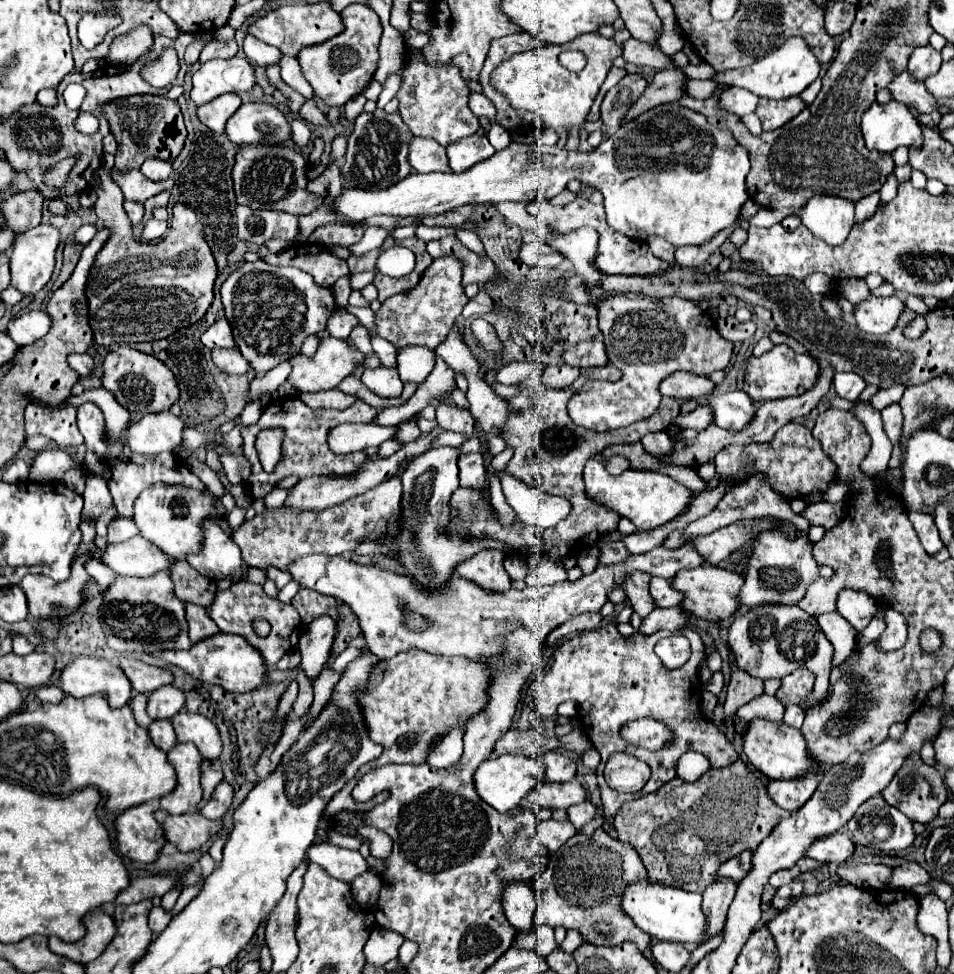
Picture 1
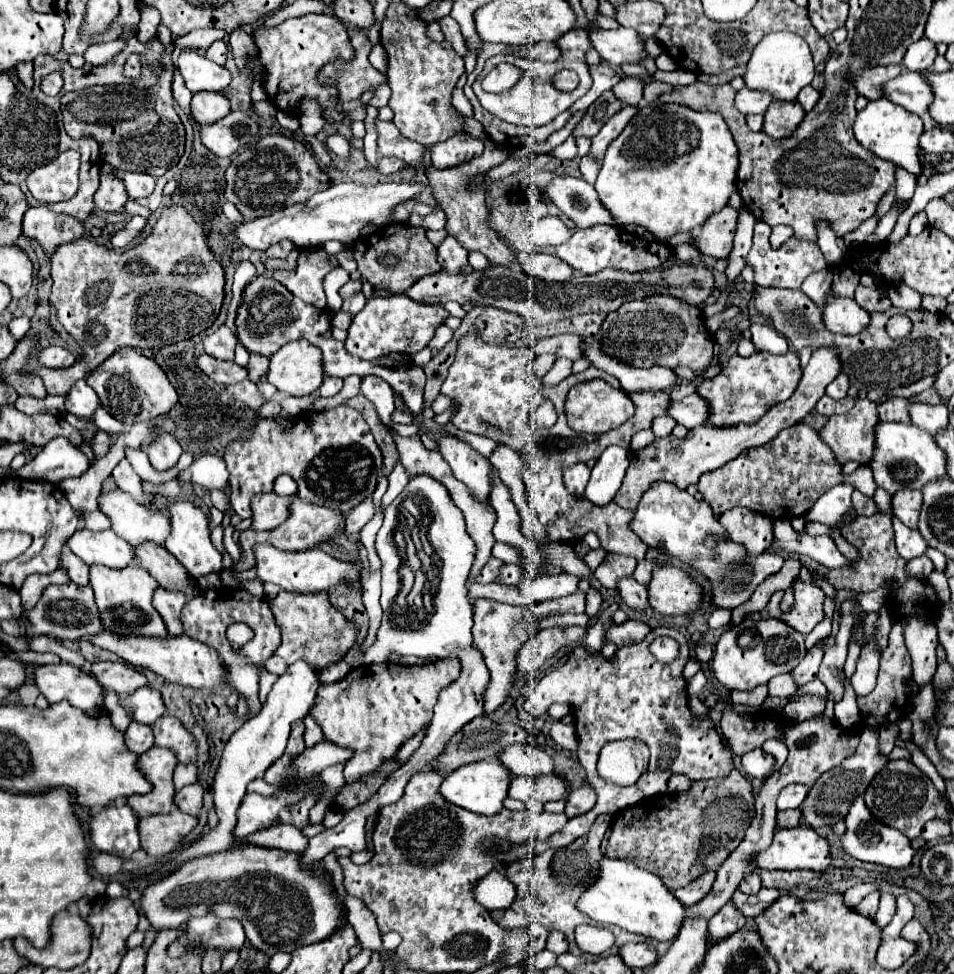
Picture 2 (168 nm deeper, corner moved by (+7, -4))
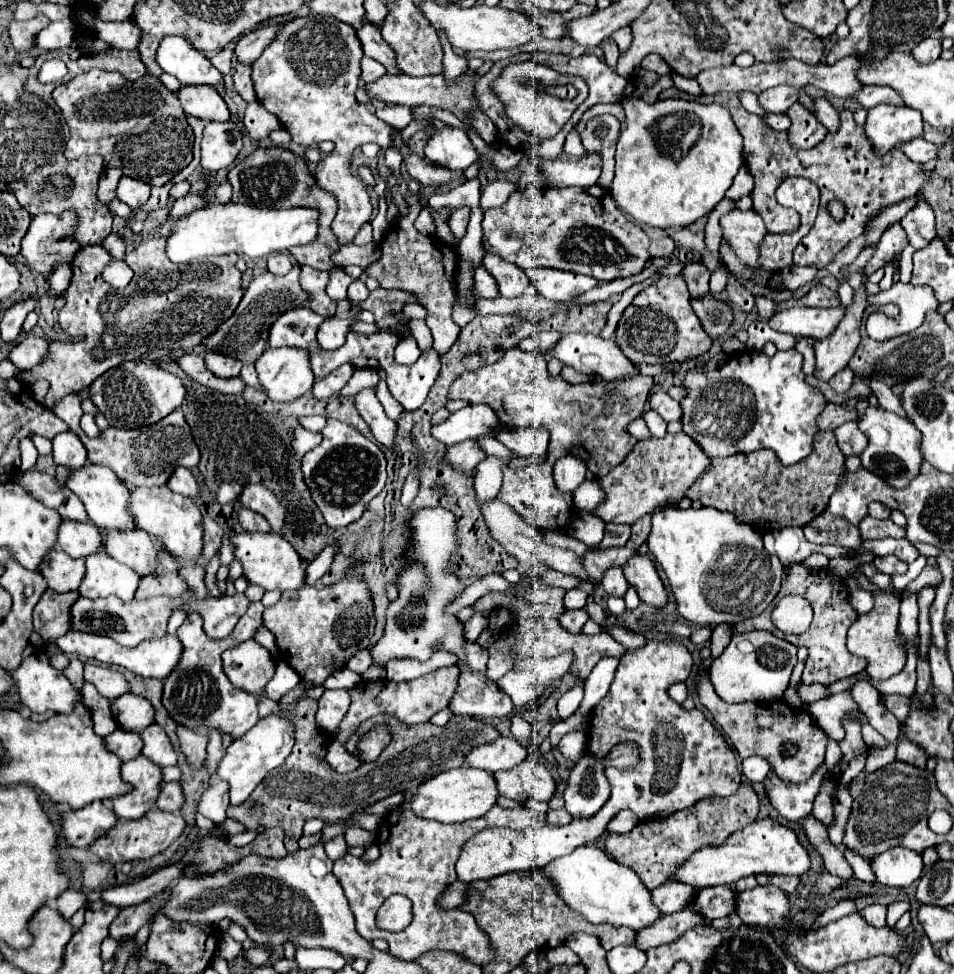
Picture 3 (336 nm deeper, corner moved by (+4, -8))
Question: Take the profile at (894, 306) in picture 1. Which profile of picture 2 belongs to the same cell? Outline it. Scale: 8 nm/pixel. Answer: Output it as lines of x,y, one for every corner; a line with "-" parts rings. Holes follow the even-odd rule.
831,299
823,307
823,321
825,327
833,333
843,333
843,335
855,335
865,325
869,325
869,313
861,309
855,299

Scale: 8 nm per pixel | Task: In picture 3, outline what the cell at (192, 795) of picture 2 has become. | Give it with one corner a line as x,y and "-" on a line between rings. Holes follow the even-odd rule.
164,783
164,791
160,793
156,807
162,811
170,811
170,813
180,813
182,805
184,805
184,791
180,783

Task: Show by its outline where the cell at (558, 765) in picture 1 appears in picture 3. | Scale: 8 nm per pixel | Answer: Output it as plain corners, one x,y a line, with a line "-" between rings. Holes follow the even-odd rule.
498,737
492,745
472,749
472,753
466,757
466,763
470,767
480,767
490,773
496,773
520,765
522,761
526,761
526,757
528,757
526,747
522,747
516,739

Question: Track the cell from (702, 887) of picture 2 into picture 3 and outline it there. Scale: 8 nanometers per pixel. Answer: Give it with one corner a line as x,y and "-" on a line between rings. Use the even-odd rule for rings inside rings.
670,881
652,891
652,901
656,901
656,907
662,913
676,913
694,901
692,897
696,891
698,889
692,885
686,885
680,881

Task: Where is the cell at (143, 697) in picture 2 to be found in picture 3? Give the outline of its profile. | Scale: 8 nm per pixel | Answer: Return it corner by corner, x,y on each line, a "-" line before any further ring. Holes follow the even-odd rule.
126,693
112,701
112,715
122,729
134,733
140,733
154,723
154,707
146,697
134,693

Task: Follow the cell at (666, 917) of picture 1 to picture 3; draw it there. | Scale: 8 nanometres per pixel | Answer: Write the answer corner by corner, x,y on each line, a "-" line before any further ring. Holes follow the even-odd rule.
588,843
574,853
552,861
548,867
544,867
544,871
548,873
548,877
552,877
552,881
556,881
564,903
580,913
588,923
608,923
612,927
630,927
634,931
640,931
662,917
660,909
652,903
652,895
642,879
630,867
610,859
594,843

